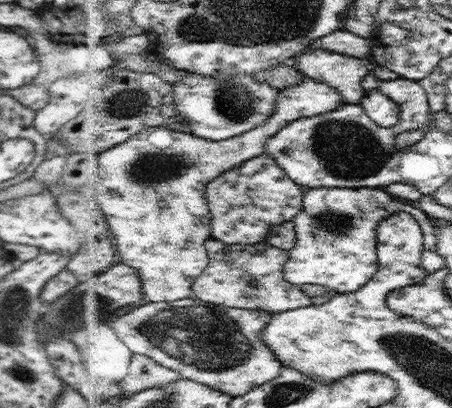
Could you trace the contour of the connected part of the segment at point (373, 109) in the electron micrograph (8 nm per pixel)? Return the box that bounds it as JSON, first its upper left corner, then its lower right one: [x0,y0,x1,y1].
[362,89,402,128]

